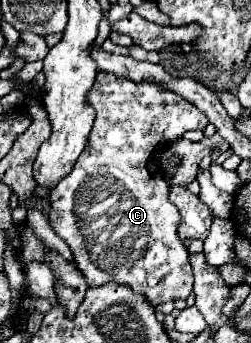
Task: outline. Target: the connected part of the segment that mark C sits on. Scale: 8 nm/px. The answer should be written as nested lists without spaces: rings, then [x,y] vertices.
[[[108,72],[96,74],[96,84],[88,92],[88,104],[96,110],[94,126],[88,136],[88,150],[82,152],[82,160],[76,162],[60,186],[52,190],[50,226],[70,246],[74,262],[86,276],[90,288],[106,282],[126,284],[136,294],[144,294],[152,306],[168,300],[186,300],[192,292],[194,274],[188,250],[178,238],[180,214],[168,200],[170,182],[154,158],[160,156],[164,142],[174,142],[182,138],[184,132],[203,130],[208,118],[192,102],[156,82],[134,82],[126,76]]]

